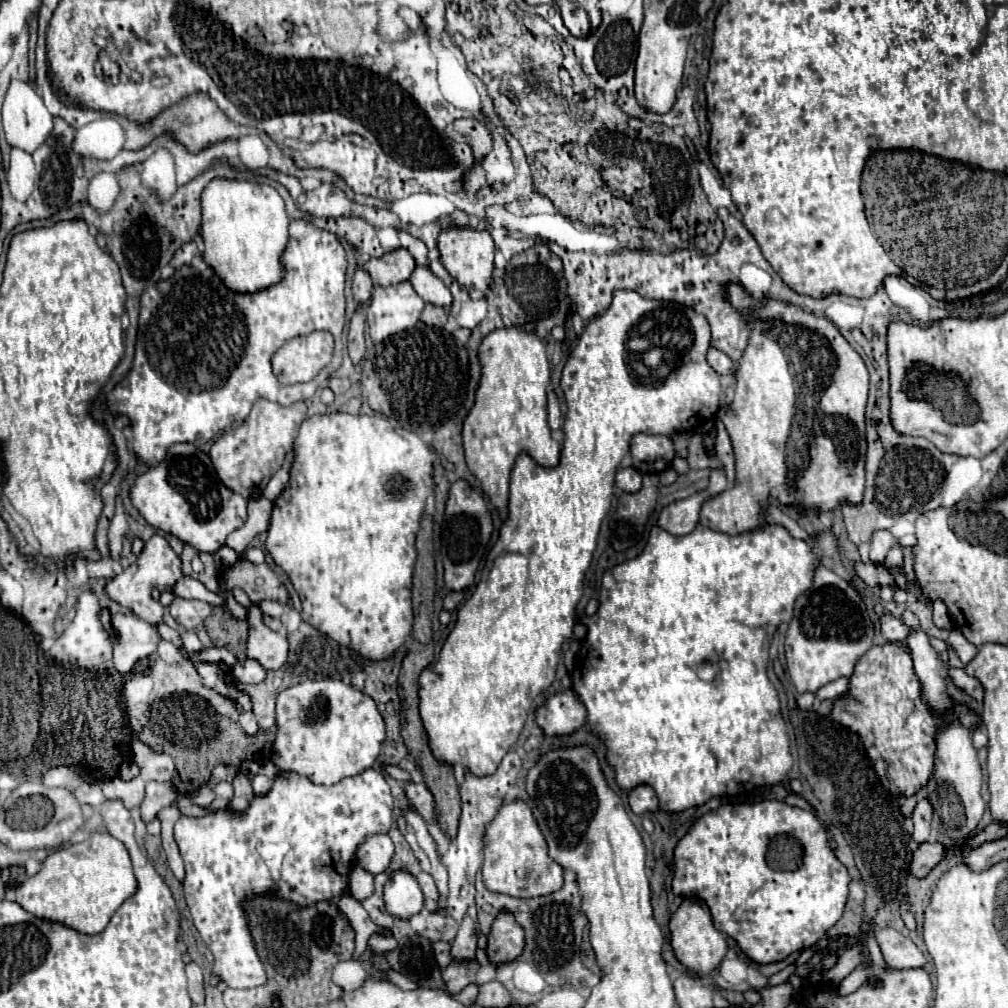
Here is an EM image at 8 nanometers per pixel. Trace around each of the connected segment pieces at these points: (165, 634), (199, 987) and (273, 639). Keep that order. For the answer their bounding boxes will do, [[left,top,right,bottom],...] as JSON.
[[157,623,181,647],[187,961,203,1003],[247,605,289,669]]

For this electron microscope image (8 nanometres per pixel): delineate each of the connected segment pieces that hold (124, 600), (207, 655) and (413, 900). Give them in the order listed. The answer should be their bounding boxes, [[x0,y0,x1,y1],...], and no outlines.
[[105,535,183,625],[191,647,237,667],[385,869,423,919]]

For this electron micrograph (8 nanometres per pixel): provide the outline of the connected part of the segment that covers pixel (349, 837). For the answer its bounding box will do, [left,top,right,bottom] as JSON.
[175,769,393,989]

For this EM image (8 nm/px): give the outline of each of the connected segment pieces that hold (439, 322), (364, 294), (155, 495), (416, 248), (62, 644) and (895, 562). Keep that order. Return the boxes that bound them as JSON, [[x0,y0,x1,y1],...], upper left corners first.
[[421,305,447,327],[353,265,373,303],[129,443,247,553],[399,229,427,265],[47,589,115,673],[883,545,903,567]]

